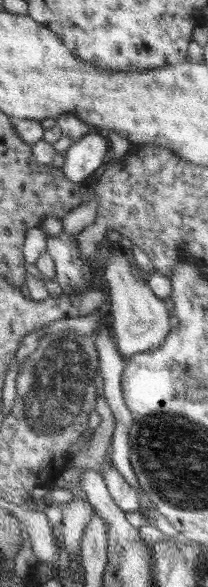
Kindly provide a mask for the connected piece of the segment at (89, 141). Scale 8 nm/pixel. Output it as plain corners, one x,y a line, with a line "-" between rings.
92,133
76,139
65,152
62,172
72,182
82,183
110,155
109,143
104,133

